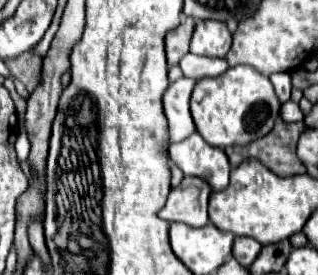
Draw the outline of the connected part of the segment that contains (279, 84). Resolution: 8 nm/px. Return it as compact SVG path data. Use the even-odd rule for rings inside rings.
M277 72L277 74L271 74L269 76L273 88L275 88L275 94L281 102L287 102L289 96L291 96L291 76L287 72Z

